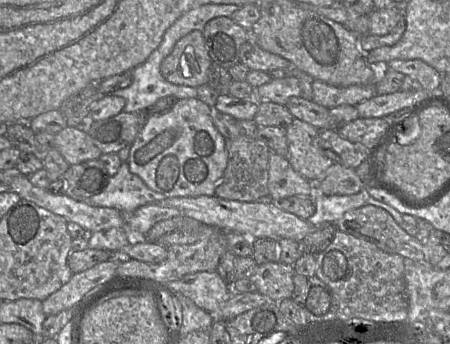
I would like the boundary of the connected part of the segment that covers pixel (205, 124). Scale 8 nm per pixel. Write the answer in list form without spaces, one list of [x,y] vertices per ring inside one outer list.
[[[183,98],[170,111],[148,116],[131,144],[130,172],[165,197],[213,196],[227,166],[226,139],[211,118],[211,107],[195,98]]]

